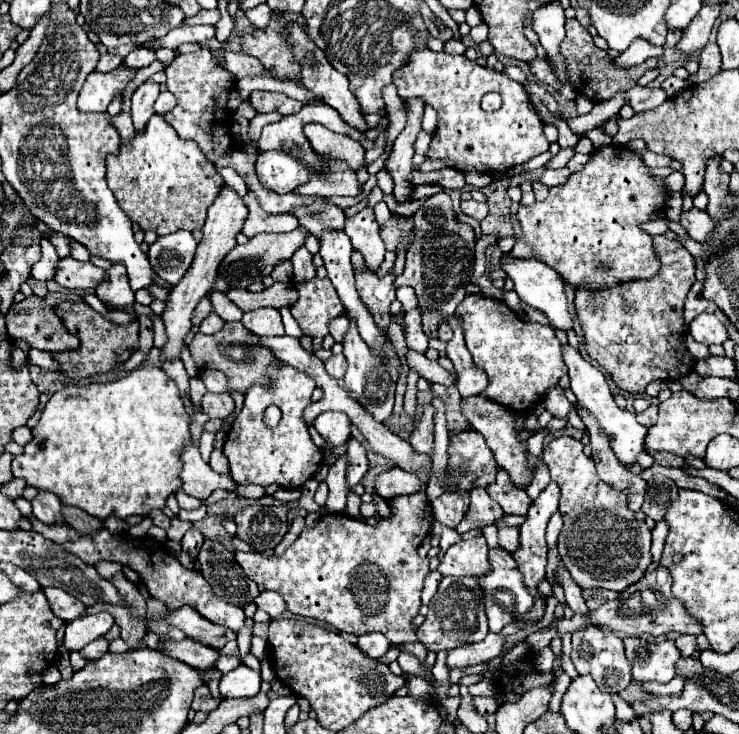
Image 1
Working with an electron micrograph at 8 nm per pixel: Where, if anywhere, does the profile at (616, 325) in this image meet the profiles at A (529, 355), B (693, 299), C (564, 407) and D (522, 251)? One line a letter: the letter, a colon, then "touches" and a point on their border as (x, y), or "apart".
A: apart
B: touches (684, 302)
C: apart
D: touches (632, 280)

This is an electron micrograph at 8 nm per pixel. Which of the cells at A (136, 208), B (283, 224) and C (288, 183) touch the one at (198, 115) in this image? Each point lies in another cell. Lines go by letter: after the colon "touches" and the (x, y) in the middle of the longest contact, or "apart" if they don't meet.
A: touches (190, 139)
B: touches (263, 207)
C: touches (262, 184)

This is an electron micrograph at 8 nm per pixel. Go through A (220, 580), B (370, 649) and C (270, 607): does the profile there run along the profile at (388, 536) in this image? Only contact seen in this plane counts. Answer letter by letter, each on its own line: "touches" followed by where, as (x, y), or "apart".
A: touches (245, 573)
B: touches (379, 632)
C: touches (277, 593)

